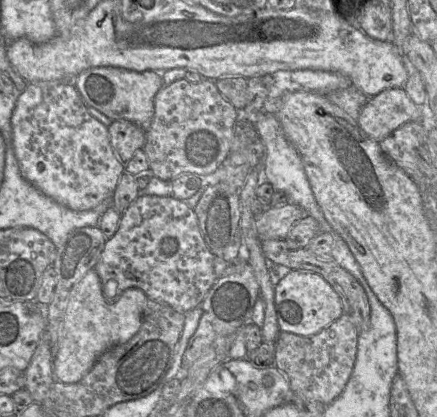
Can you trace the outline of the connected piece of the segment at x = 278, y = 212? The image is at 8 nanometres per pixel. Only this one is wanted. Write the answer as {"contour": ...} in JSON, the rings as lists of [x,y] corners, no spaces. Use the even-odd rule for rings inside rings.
{"contour":[[[293,203],[282,207],[271,207],[255,217],[258,236],[261,241],[284,240],[291,227],[305,216],[309,215],[300,206]]]}

